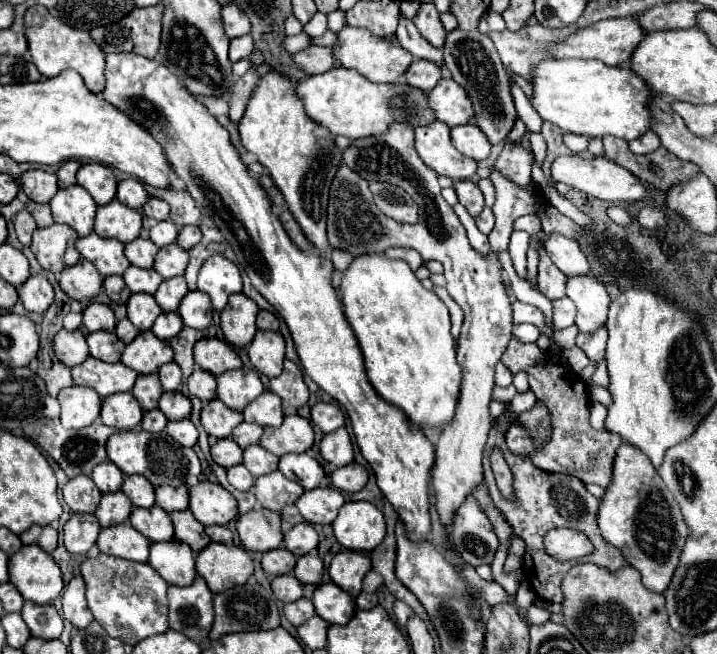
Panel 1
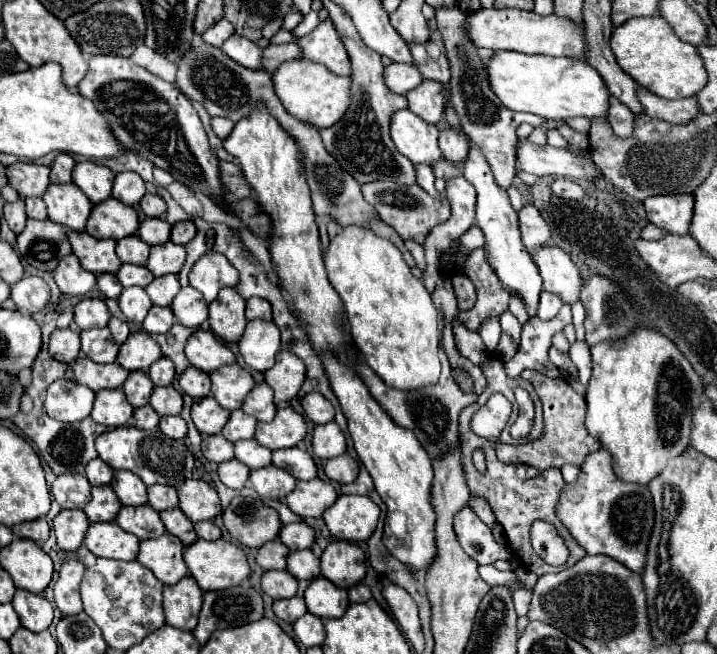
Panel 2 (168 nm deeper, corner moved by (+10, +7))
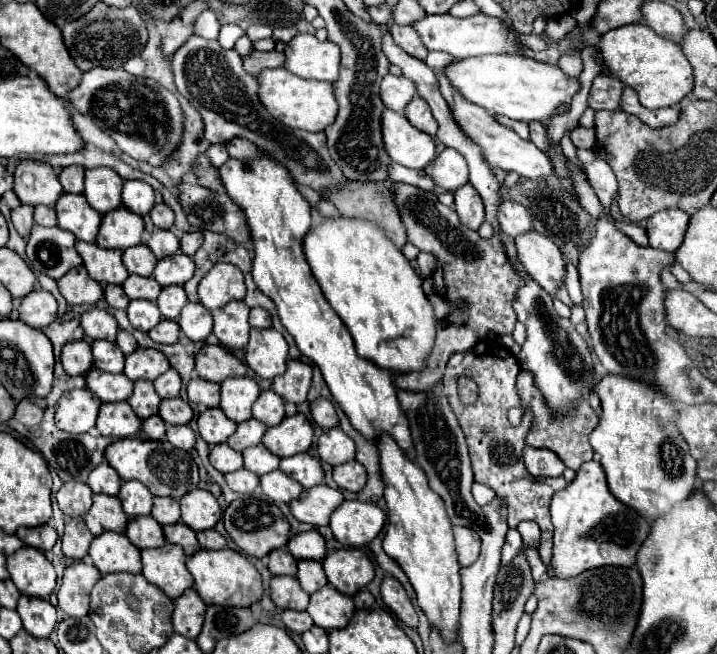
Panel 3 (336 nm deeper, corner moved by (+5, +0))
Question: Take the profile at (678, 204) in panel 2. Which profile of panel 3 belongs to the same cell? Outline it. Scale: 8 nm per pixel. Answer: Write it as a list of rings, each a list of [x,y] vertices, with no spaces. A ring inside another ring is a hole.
[[[676,208],[662,210],[650,216],[646,222],[646,234],[648,234],[650,246],[674,254],[684,240],[688,220],[690,216],[686,216],[686,212]]]

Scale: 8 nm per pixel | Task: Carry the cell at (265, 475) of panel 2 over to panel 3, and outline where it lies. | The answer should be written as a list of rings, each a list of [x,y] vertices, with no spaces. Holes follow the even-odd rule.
[[[274,470],[268,472],[260,478],[260,486],[264,490],[266,496],[270,496],[274,502],[292,502],[302,494],[302,486],[292,480],[290,476],[286,476],[282,470]]]

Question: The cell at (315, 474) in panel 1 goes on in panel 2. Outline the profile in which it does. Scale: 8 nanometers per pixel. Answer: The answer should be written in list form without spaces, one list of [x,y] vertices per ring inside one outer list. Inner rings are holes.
[[[299,447],[273,451],[273,465],[293,473],[295,479],[299,479],[299,481],[309,481],[309,479],[317,477],[315,461],[311,459],[311,455],[307,451],[301,451]]]

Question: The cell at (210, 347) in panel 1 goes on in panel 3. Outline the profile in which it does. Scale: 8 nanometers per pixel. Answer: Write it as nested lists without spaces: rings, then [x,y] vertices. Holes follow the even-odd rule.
[[[204,346],[196,354],[196,372],[204,380],[220,384],[230,376],[244,376],[248,368],[230,350],[222,346]]]

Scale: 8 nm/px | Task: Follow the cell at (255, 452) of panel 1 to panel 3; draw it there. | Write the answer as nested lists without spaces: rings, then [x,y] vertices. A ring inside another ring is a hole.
[[[262,444],[246,448],[244,452],[244,468],[248,468],[250,472],[264,476],[266,472],[272,472],[278,468],[280,458],[276,454],[272,454],[270,450],[266,450]]]

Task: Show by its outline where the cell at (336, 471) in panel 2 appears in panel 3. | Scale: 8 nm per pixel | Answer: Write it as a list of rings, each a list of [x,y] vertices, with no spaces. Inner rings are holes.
[[[358,460],[334,466],[334,482],[350,492],[360,492],[366,486],[366,476],[366,468]]]

